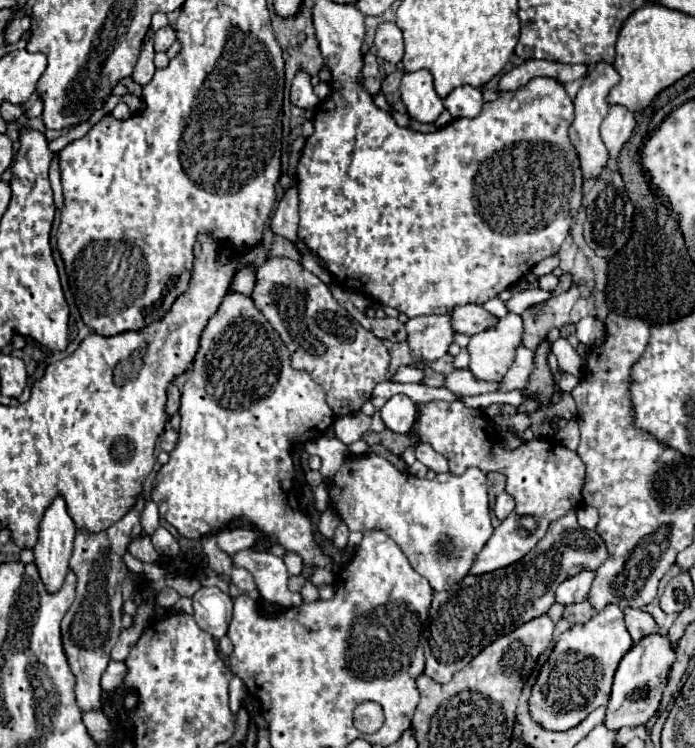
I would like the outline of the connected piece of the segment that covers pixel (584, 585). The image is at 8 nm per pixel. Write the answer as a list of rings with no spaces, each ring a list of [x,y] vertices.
[[[582,570],[582,572],[578,572],[576,576],[566,578],[566,580],[558,586],[558,590],[556,590],[556,602],[564,604],[564,606],[582,602],[582,600],[588,596],[594,578],[596,578],[596,572],[594,572],[594,570]]]

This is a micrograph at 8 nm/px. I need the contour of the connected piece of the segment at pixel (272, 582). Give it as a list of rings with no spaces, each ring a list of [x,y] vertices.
[[[240,550],[232,556],[232,562],[236,568],[246,568],[252,572],[256,584],[258,584],[258,592],[264,600],[280,604],[280,606],[300,606],[302,598],[298,592],[290,592],[286,582],[288,582],[288,572],[286,572],[286,564],[280,556],[274,556],[272,552],[256,552],[256,550]]]

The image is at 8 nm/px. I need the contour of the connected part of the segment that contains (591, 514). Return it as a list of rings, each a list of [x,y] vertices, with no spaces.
[[[580,506],[578,508],[578,524],[586,530],[594,530],[598,522],[598,510],[592,506]]]

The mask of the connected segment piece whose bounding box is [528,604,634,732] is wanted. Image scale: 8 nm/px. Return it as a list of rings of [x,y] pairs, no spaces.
[[[608,604],[584,624],[574,624],[558,636],[558,642],[540,670],[528,700],[530,716],[544,730],[570,730],[576,728],[598,706],[610,700],[612,678],[620,658],[632,648],[632,638],[624,626],[622,610]]]

